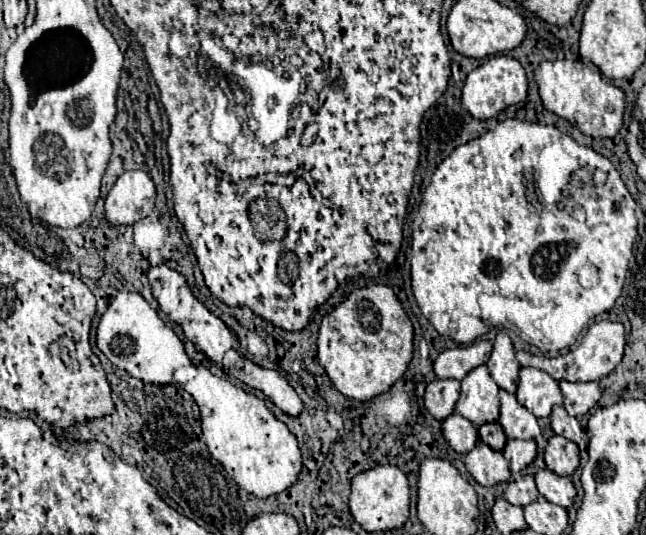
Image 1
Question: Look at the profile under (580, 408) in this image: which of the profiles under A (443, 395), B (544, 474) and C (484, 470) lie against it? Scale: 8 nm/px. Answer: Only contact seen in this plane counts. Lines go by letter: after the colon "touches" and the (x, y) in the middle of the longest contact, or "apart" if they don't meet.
A: apart
B: apart
C: apart

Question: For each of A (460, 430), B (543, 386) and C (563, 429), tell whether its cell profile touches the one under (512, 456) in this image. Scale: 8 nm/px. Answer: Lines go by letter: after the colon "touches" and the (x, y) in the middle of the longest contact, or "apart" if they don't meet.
A: apart
B: apart
C: apart

